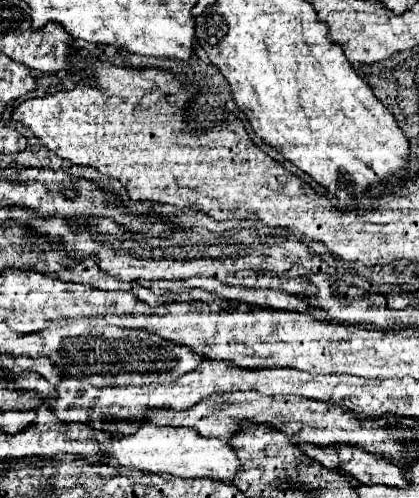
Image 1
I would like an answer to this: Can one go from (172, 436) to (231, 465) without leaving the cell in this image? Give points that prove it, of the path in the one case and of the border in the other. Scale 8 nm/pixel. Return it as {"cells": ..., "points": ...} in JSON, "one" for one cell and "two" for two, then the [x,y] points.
{"cells":"one","points":[[176,454]]}

